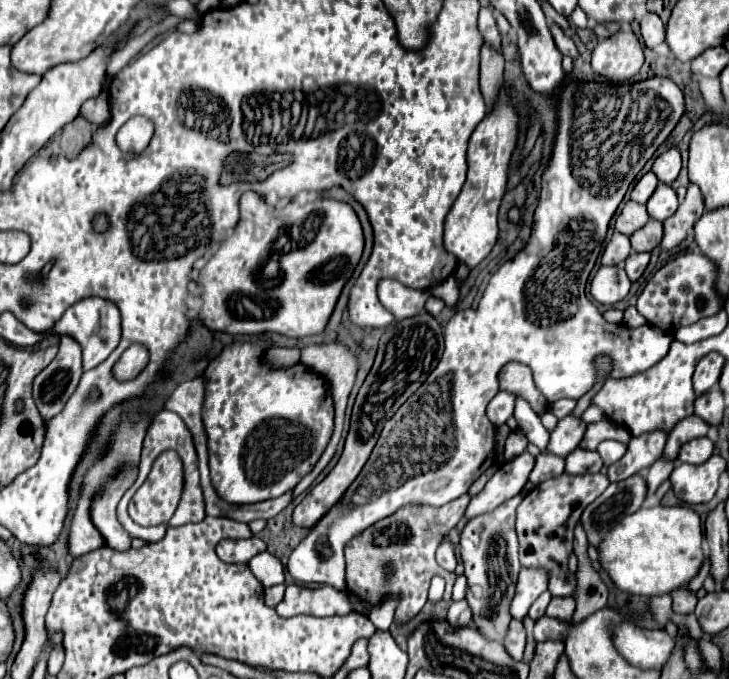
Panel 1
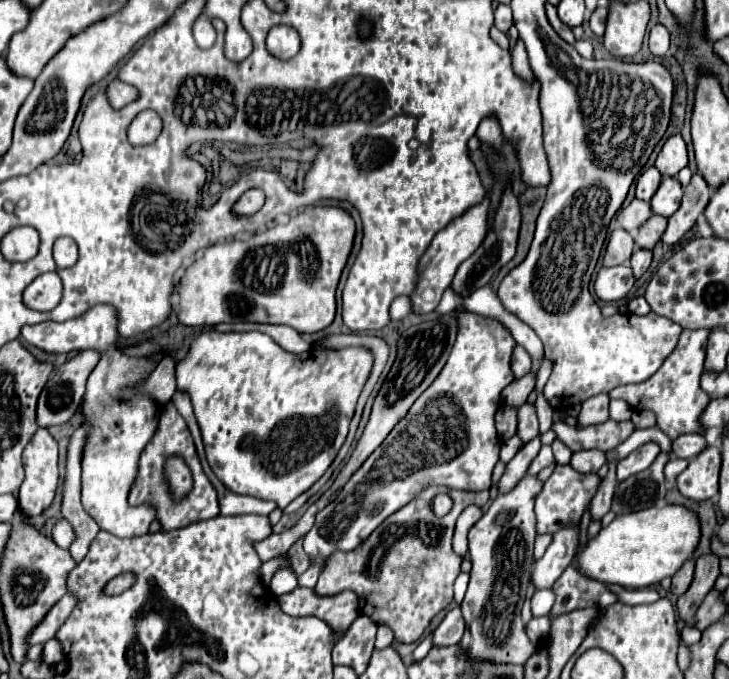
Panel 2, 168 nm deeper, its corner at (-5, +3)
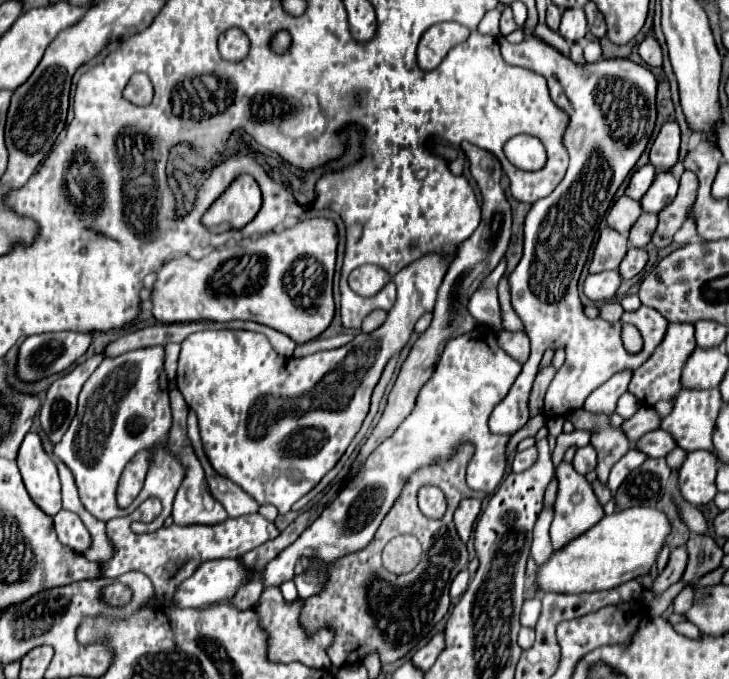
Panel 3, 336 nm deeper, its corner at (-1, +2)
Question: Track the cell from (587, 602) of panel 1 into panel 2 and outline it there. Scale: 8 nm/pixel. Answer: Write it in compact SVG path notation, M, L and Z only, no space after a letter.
M609 461L609 473L607 477L603 479L603 483L599 485L593 501L591 501L591 513L593 513L593 519L599 519L603 517L609 509L611 509L611 499L613 499L613 493L615 493L615 487L617 487L617 477L615 477L615 467L617 467L617 461Z

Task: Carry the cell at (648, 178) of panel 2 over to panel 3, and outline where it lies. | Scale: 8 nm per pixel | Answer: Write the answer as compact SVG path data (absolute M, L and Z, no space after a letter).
M645 164L643 168L639 168L633 176L631 176L631 182L625 190L625 194L633 200L641 200L641 196L649 190L649 186L653 184L655 180L655 168L651 164Z

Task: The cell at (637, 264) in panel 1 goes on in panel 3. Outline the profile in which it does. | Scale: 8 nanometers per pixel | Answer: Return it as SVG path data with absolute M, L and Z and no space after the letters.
M629 248L627 256L623 258L623 262L619 266L619 272L623 278L633 278L645 268L645 264L647 264L647 250Z

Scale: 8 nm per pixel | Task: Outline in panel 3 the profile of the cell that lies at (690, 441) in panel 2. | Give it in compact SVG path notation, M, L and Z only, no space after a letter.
M665 430L647 432L645 436L641 436L641 438L637 440L637 450L645 452L649 458L667 456L673 448L677 448L675 438L673 438L671 434L667 434Z

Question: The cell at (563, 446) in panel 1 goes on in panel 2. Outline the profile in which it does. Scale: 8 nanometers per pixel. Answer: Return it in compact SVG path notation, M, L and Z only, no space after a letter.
M599 393L595 397L589 397L583 405L581 411L577 415L579 419L579 427L587 427L587 425L597 425L597 423L605 423L609 419L609 393Z

